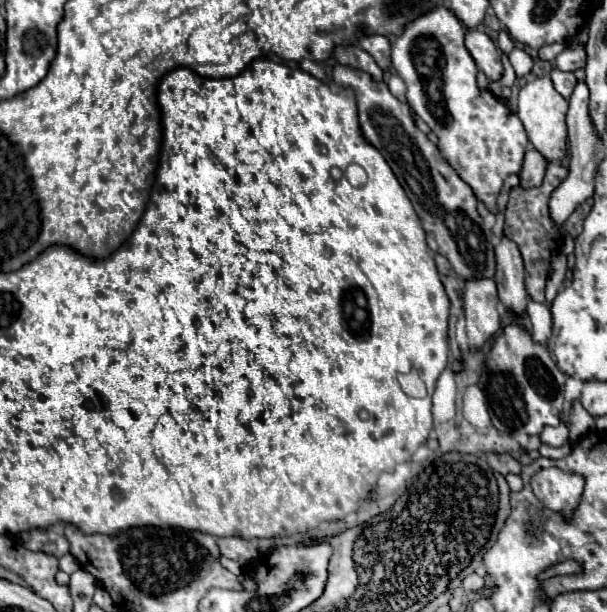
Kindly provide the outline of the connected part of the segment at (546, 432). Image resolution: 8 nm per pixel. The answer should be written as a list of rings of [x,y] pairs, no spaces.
[[[560,424],[560,426],[546,426],[542,432],[540,432],[540,440],[544,444],[550,444],[550,446],[562,446],[564,442],[568,442],[568,428],[566,424]]]

